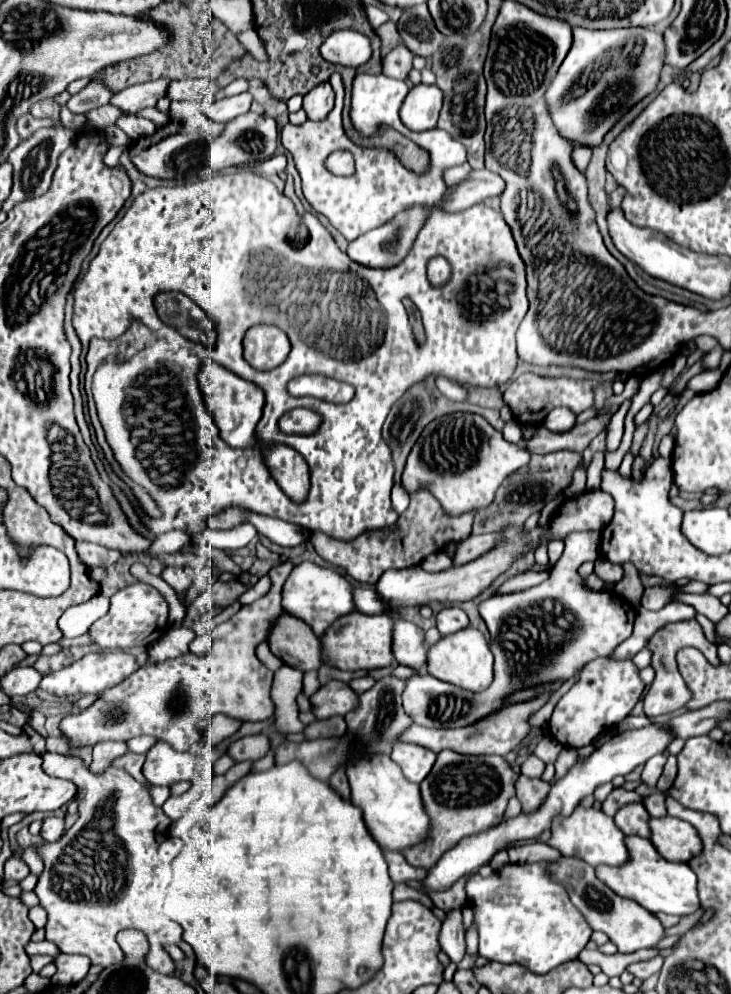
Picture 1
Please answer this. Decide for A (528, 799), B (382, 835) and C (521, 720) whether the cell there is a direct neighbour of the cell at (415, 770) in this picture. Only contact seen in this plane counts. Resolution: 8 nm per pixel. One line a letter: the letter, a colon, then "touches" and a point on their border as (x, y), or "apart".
A: apart
B: touches (401, 771)
C: touches (419, 745)

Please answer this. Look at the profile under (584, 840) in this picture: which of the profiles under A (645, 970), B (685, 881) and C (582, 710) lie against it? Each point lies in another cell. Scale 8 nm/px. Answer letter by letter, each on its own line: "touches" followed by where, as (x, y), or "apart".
A: apart
B: touches (624, 863)
C: apart

